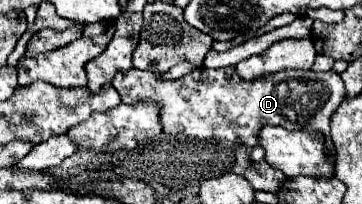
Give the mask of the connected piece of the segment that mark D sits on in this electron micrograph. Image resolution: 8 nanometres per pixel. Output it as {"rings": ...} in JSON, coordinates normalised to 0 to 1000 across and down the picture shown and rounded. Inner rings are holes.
{"rings":[[[555,324],[533,363],[461,402],[439,363],[362,333],[329,353],[307,412],[340,510],[373,510],[378,490],[434,500],[445,520],[450,647],[461,657],[511,657],[550,686],[616,676],[682,716],[710,716],[710,657],[727,618],[776,618],[787,637],[887,647],[903,676],[903,725],[920,735],[909,598],[953,480],[953,422],[936,363],[865,343],[782,343],[671,402],[649,363],[649,324],[605,343]]]}

